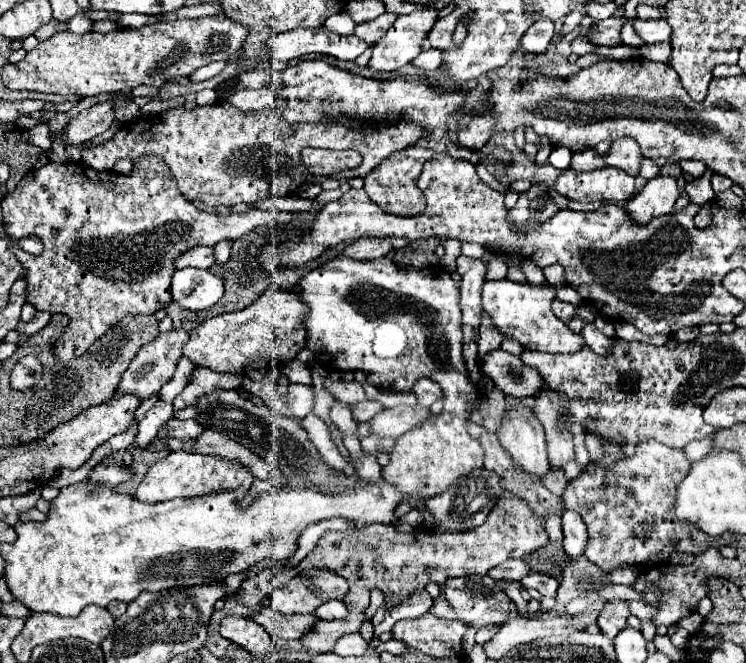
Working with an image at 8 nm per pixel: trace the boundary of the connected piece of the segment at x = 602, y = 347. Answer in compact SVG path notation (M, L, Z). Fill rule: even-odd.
M588 323L588 325L582 329L582 337L584 337L586 345L588 345L594 353L598 353L598 355L602 355L602 357L604 357L604 355L610 355L612 349L614 349L612 339L604 337L592 323Z

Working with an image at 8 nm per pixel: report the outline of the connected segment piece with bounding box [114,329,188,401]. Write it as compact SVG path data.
M172 329L168 333L158 335L146 347L142 347L140 353L132 359L130 367L124 371L122 381L120 381L114 397L120 397L120 395L128 393L128 395L136 395L142 401L142 399L148 399L154 393L158 393L160 387L172 379L172 375L176 371L176 363L182 357L182 345L186 343L186 337L188 337L188 333L184 329Z

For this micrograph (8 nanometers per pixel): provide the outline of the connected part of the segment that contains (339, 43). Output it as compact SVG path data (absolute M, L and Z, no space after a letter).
M326 27L318 29L294 29L274 35L266 41L268 55L274 69L282 69L288 61L300 59L304 55L330 55L342 61L354 61L370 45L356 35L338 35Z

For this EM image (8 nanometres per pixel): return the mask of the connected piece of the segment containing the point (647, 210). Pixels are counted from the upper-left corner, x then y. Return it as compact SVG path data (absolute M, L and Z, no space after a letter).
M654 177L646 183L646 187L636 193L628 203L626 203L626 213L630 215L632 223L636 225L646 225L654 217L668 215L678 199L678 185L672 177Z

